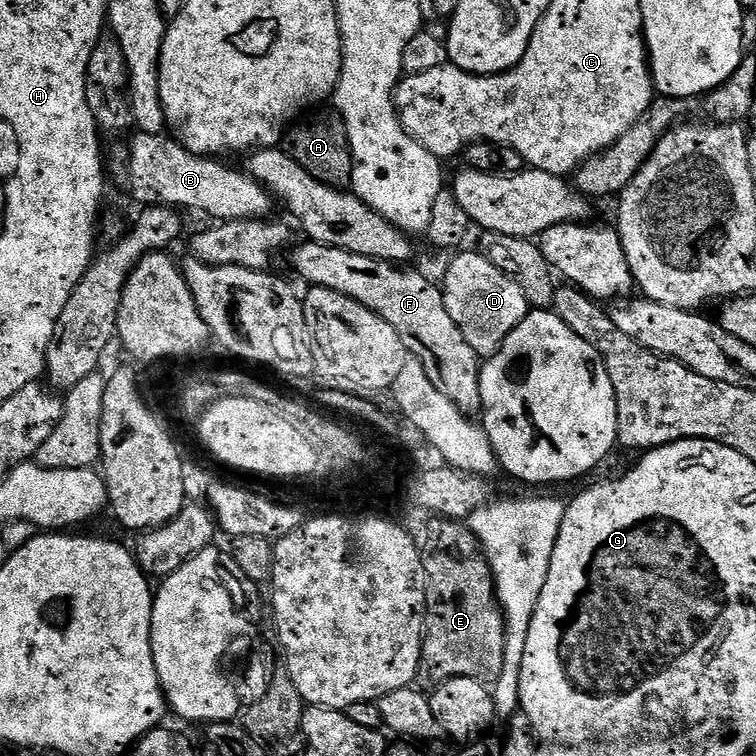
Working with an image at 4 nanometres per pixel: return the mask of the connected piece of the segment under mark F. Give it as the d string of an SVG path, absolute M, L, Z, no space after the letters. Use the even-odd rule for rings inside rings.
M303 243L296 249L293 247L291 252L293 251L292 264L296 267L297 274L305 280L305 285L334 290L366 306L374 314L390 322L390 326L394 326L394 330L398 330L398 334L404 339L404 346L409 353L424 364L430 382L434 382L434 386L438 386L438 390L442 390L442 394L446 394L446 398L450 398L450 402L454 402L467 416L476 418L481 415L480 370L482 360L476 355L474 346L466 342L462 330L458 330L458 325L454 323L454 318L450 318L450 310L446 310L444 294L439 283L431 284L422 273L415 272L412 266L391 264L385 260L366 258L362 254L350 254L350 250L338 250L334 246L325 244Z

